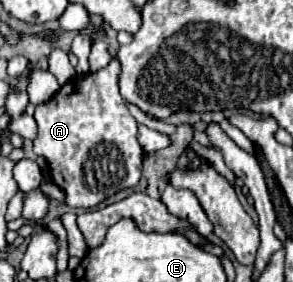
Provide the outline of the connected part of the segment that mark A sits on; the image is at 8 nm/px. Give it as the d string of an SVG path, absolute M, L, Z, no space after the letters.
M113 58L107 68L91 72L87 76L75 76L71 82L59 88L59 92L37 106L37 138L33 140L33 152L43 156L49 164L51 180L65 192L65 202L71 208L95 208L105 198L119 190L133 188L141 178L141 146L137 142L137 122L125 108L125 100L117 86L119 62Z

